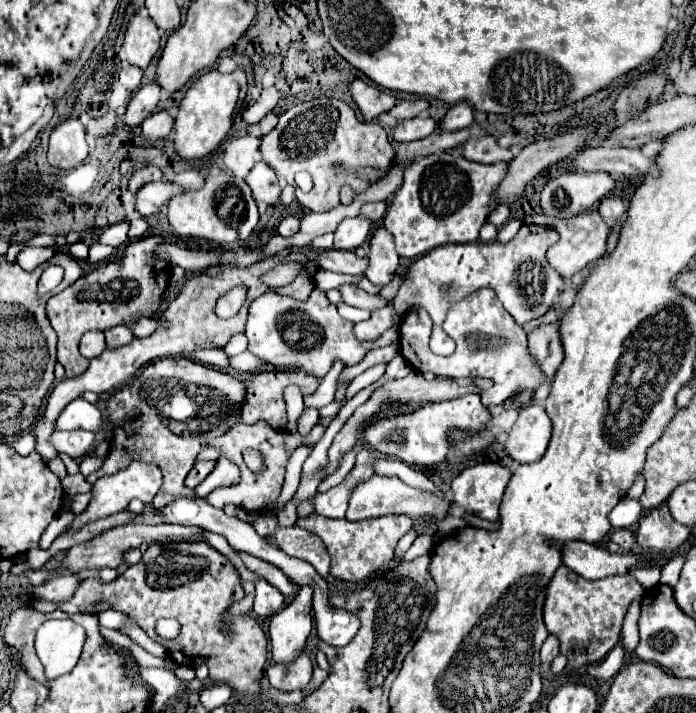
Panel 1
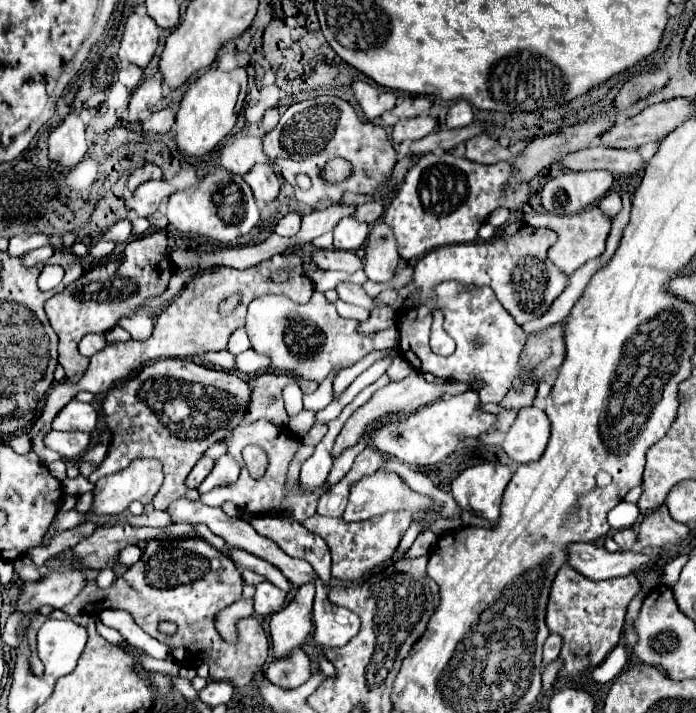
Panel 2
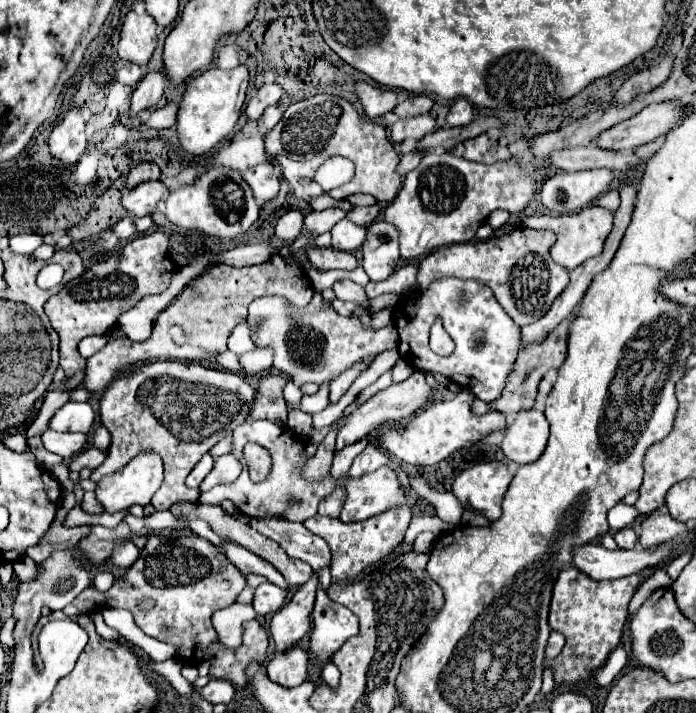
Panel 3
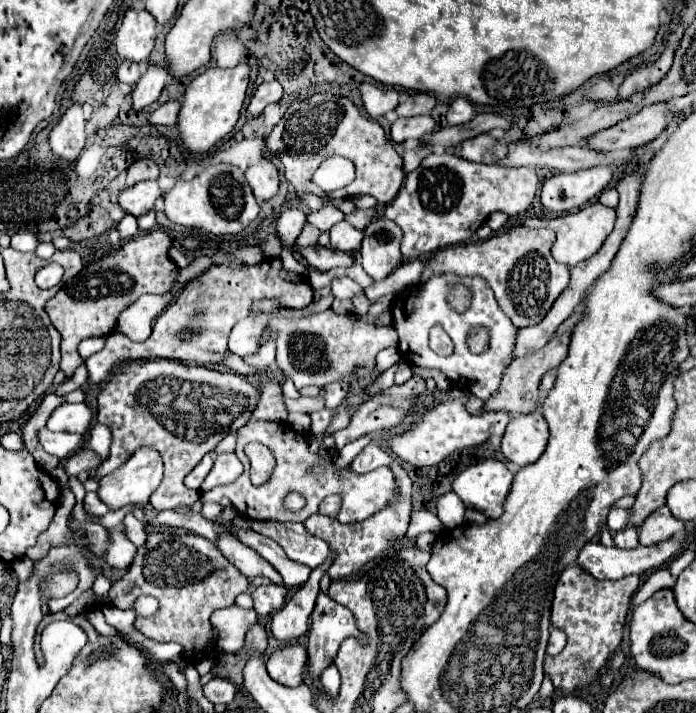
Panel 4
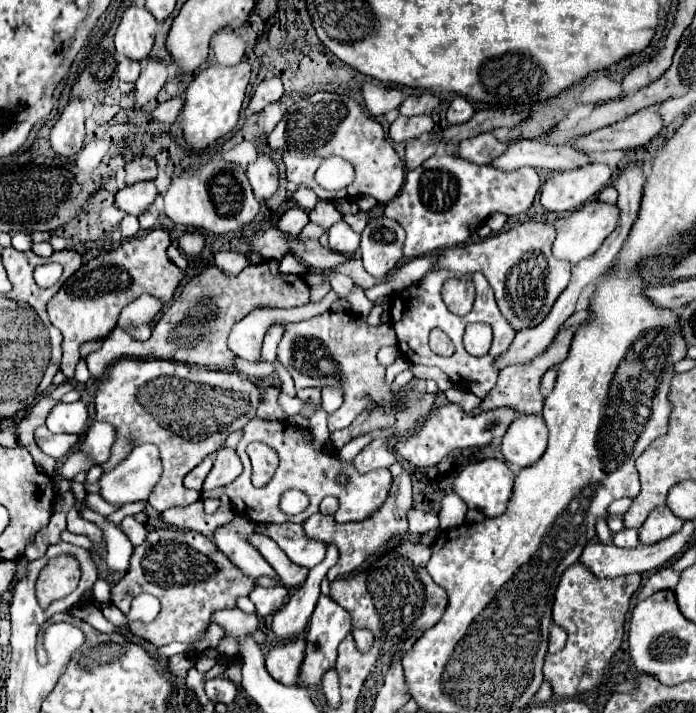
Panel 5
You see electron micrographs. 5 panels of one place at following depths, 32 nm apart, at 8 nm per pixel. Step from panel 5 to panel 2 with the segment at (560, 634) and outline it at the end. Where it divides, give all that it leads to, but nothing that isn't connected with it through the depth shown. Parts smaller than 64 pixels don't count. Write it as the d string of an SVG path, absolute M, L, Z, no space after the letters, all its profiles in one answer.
M550 634L548 640L546 640L546 644L544 644L544 654L542 654L544 664L550 664L550 662L560 654L560 648L562 648L562 640L560 640L560 636Z

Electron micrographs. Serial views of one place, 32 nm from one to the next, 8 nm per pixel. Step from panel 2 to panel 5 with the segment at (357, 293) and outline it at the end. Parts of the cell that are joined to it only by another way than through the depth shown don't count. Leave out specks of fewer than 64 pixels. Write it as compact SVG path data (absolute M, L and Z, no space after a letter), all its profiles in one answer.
M330 274L330 284L332 284L332 290L338 294L338 298L346 298L356 286L348 276L342 276L342 274Z

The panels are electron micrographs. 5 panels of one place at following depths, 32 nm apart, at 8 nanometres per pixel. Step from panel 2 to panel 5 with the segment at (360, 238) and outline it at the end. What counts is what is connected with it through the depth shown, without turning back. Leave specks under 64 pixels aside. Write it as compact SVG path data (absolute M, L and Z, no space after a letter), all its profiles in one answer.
M342 220L342 222L336 222L336 224L328 230L328 236L330 236L330 248L336 250L336 252L340 252L340 254L352 256L352 254L358 250L360 234L354 232L344 220Z

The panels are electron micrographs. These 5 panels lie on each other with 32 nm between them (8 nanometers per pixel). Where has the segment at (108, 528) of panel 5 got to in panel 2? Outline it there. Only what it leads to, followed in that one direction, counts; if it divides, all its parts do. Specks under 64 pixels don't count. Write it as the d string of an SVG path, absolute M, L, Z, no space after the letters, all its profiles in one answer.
M130 546L130 548L124 548L124 552L120 552L120 562L126 566L132 566L140 560L140 556L142 556L142 550L138 546Z

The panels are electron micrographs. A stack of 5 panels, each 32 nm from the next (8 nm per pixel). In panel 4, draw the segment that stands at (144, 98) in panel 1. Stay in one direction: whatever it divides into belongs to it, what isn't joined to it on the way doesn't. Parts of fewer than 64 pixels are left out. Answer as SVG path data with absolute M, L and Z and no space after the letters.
M148 66L144 76L138 80L138 84L132 92L132 110L140 112L140 110L148 108L150 104L154 104L160 98L166 84L168 84L166 68Z

